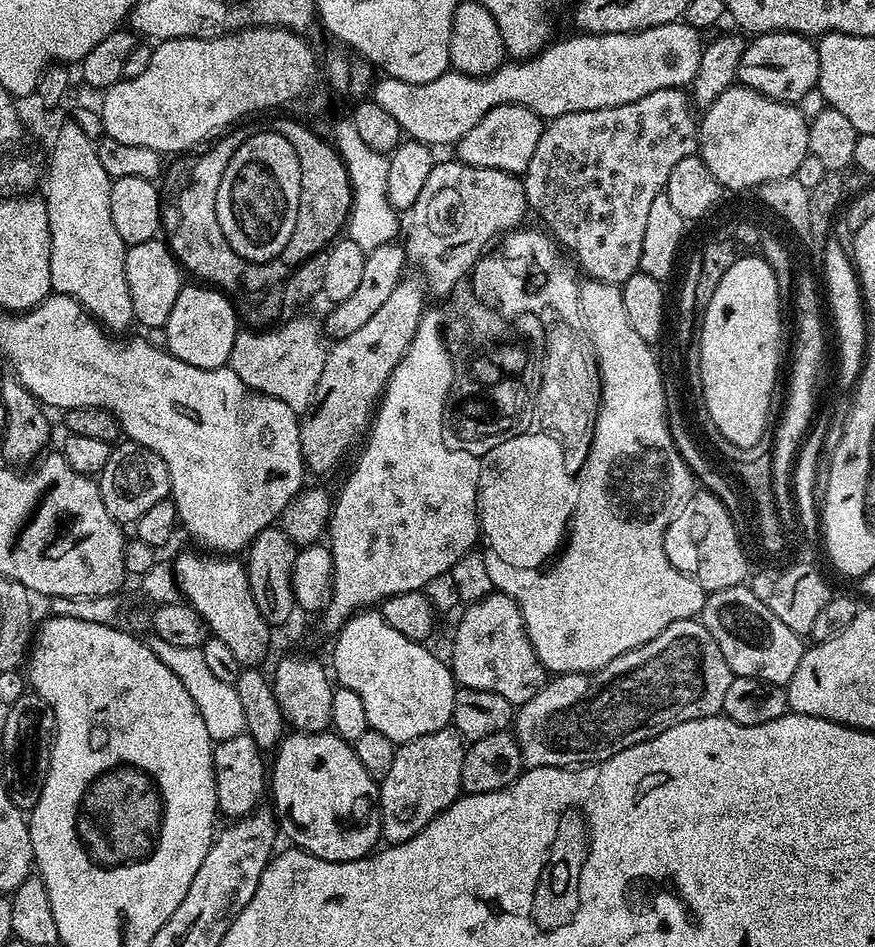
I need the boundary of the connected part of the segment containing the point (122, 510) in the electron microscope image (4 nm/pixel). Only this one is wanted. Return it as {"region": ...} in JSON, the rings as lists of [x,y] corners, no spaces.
{"region":[[[120,442],[113,447],[110,458],[106,458],[106,466],[99,474],[98,483],[110,518],[117,520],[121,526],[135,525],[136,520],[142,518],[142,514],[146,514],[146,510],[155,503],[169,499],[172,491],[166,462],[162,462],[154,450],[131,442]]]}

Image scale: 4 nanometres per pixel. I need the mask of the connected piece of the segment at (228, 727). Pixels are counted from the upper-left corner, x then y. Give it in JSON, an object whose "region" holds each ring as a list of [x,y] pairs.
{"region":[[[153,639],[150,647],[174,674],[186,686],[186,694],[194,698],[194,706],[198,706],[198,714],[202,714],[202,722],[206,722],[206,731],[210,733],[210,738],[214,742],[234,738],[242,734],[246,726],[246,714],[242,714],[242,701],[238,698],[238,690],[235,684],[230,682],[218,682],[206,663],[203,648],[183,648],[182,646],[170,646],[170,642],[162,642]]]}

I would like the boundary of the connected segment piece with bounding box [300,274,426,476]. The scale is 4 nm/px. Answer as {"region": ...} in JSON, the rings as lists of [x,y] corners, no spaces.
{"region":[[[408,274],[401,278],[398,286],[394,286],[393,292],[390,293],[390,298],[386,298],[386,303],[359,330],[353,330],[352,333],[339,337],[335,341],[336,345],[333,348],[331,345],[327,349],[322,374],[316,383],[312,402],[300,420],[300,445],[304,455],[304,466],[311,475],[313,472],[316,476],[324,476],[327,472],[334,471],[343,462],[344,455],[351,450],[352,443],[356,439],[359,441],[365,433],[370,415],[373,413],[384,387],[388,384],[394,366],[398,366],[398,362],[406,354],[406,350],[418,330],[420,317],[426,312],[426,308],[424,308],[424,287],[426,284],[419,275],[416,276]]]}

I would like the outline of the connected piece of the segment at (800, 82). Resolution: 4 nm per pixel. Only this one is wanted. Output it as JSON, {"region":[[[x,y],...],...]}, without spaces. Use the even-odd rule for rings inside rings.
{"region":[[[762,32],[748,40],[748,49],[742,54],[740,69],[736,75],[743,87],[761,92],[771,100],[780,100],[784,104],[796,104],[806,94],[806,90],[817,87],[820,82],[820,63],[816,44],[809,37],[800,36],[797,32]]]}

